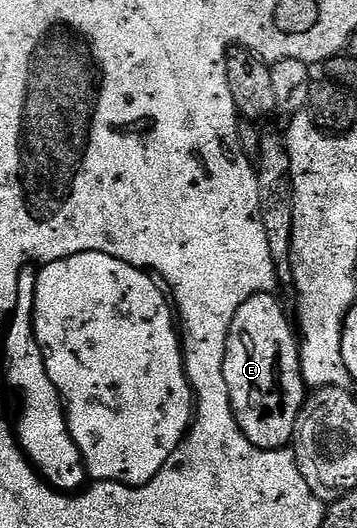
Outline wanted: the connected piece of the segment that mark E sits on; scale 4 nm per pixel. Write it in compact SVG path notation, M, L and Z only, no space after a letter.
M267 298L249 301L235 314L235 318L231 320L223 362L225 388L229 392L229 405L233 407L237 428L245 436L246 442L261 454L277 452L288 446L307 395L305 379L301 377L301 353L294 325L293 328L289 325L288 318L275 303L265 299Z

